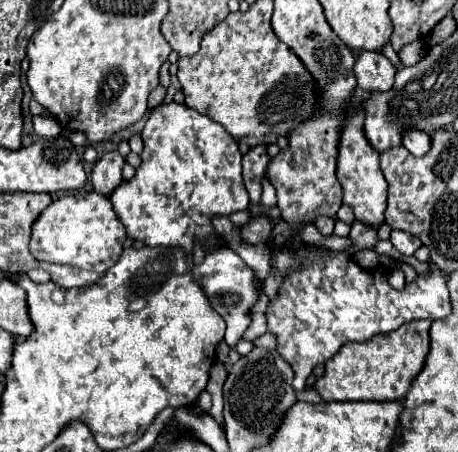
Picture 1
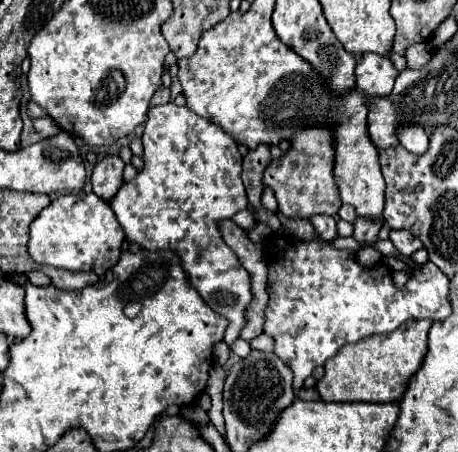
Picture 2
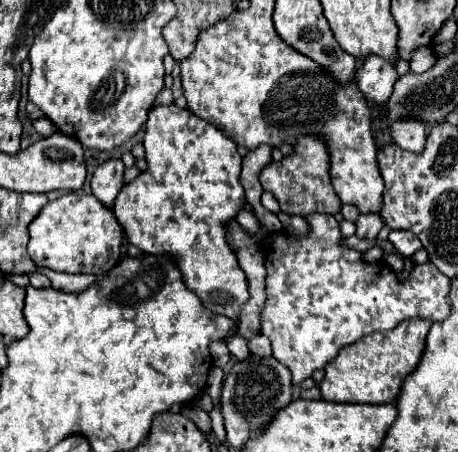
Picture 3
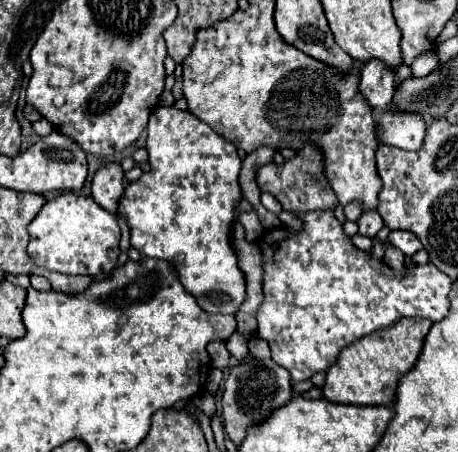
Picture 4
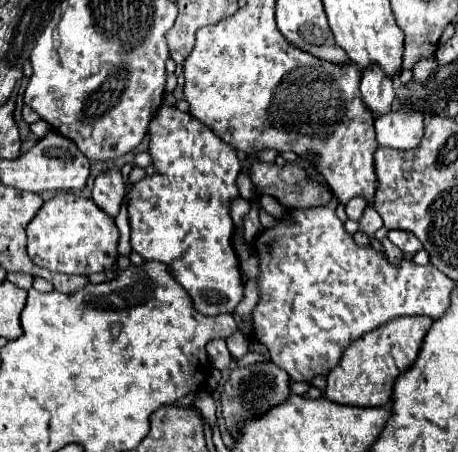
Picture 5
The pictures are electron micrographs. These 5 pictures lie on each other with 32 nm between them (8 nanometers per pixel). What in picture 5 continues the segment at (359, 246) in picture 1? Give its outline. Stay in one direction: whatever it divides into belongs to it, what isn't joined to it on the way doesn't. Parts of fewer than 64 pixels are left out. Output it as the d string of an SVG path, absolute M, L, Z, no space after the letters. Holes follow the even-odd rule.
M366 208L362 218L358 220L358 224L360 224L360 232L364 232L368 236L374 236L376 230L382 228L382 218L374 208Z

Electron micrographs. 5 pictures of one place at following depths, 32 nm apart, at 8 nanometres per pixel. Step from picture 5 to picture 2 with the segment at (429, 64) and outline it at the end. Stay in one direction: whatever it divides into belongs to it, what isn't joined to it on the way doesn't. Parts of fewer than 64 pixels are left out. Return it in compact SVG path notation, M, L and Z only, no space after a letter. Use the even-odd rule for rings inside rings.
M418 42L418 44L412 44L406 48L406 54L404 54L404 60L410 68L422 68L426 62L428 62L428 56L430 56L430 48L428 44L424 42Z

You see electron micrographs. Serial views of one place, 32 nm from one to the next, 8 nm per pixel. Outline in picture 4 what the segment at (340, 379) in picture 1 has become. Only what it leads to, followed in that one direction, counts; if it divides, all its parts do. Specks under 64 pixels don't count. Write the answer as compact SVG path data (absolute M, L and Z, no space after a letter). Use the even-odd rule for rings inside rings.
M400 320L400 324L394 324L384 332L372 332L356 340L356 344L344 348L336 364L326 370L326 382L322 386L324 398L340 404L390 406L400 378L414 368L422 352L424 336L428 334L430 324L430 320Z

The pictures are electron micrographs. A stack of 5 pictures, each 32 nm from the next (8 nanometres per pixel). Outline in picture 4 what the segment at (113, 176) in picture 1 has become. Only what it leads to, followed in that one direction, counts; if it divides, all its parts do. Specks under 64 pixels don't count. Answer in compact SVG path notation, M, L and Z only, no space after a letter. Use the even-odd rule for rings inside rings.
M116 162L102 166L92 180L94 200L102 208L106 208L108 212L116 214L116 204L118 204L118 198L122 196L122 192L124 192L124 170L122 170L122 166Z

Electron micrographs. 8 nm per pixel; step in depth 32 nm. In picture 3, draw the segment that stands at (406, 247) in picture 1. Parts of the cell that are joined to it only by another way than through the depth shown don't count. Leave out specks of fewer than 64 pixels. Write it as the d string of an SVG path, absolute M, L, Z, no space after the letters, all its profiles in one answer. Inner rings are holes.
M392 230L388 240L394 244L394 248L396 248L404 258L410 258L416 250L422 248L420 240L418 240L412 232L408 232L408 230Z

